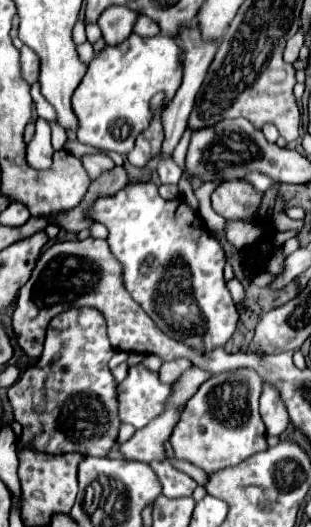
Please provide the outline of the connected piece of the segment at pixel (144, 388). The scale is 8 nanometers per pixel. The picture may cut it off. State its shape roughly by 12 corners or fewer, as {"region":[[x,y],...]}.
{"region":[[143,364],[117,386],[119,420],[145,428],[173,384]]}

